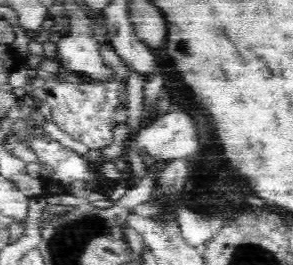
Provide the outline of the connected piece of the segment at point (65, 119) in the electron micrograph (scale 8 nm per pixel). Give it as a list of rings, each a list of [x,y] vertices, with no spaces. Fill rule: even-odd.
[[[60,69],[59,73],[49,75],[43,83],[43,91],[47,94],[44,103],[45,121],[53,123],[61,131],[75,140],[80,140],[89,150],[105,148],[112,144],[113,130],[110,128],[110,118],[120,103],[120,96],[125,87],[113,78],[107,83],[95,87],[91,78],[79,71]]]

